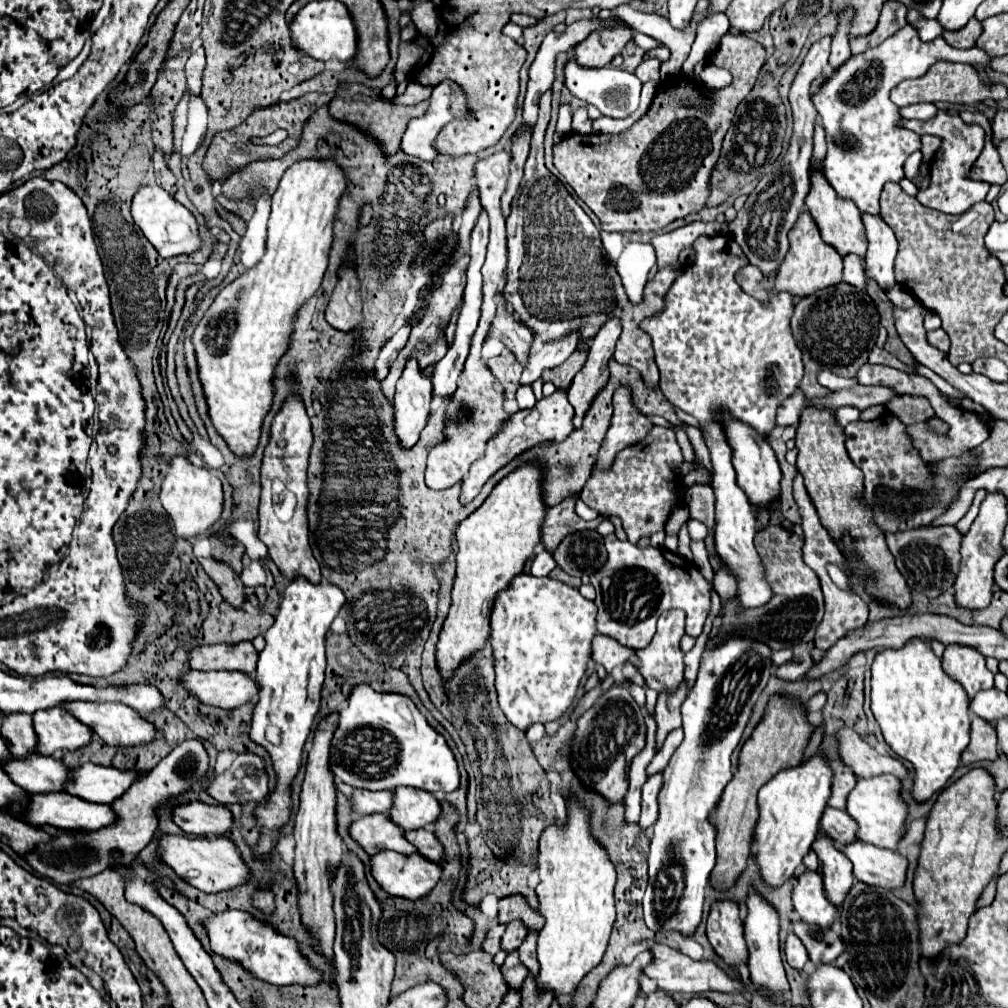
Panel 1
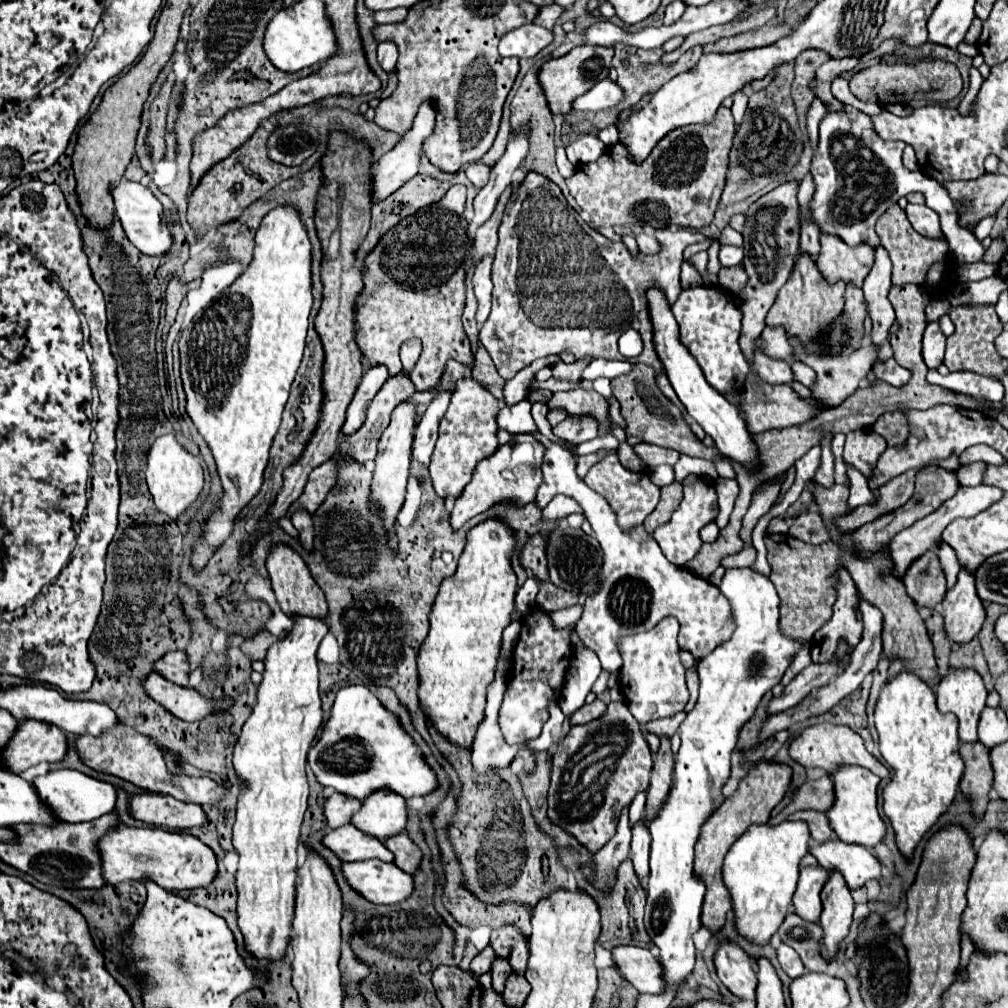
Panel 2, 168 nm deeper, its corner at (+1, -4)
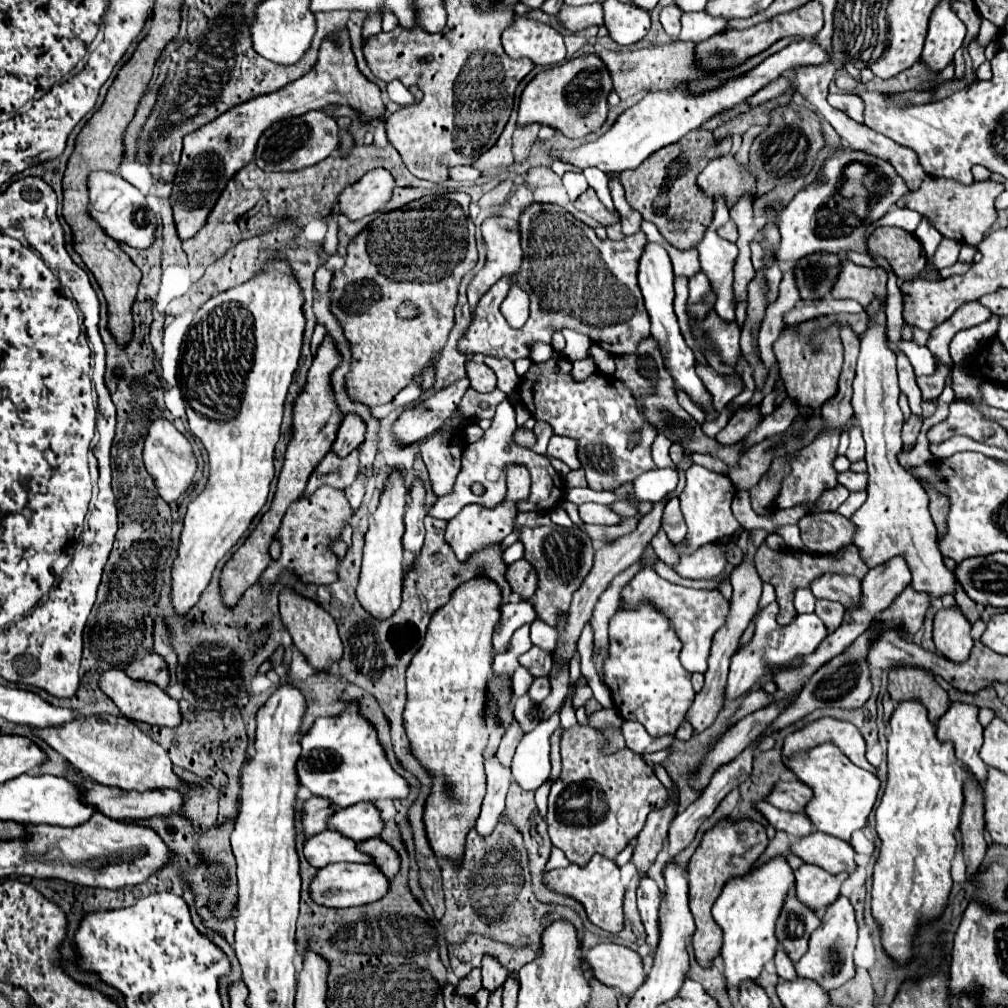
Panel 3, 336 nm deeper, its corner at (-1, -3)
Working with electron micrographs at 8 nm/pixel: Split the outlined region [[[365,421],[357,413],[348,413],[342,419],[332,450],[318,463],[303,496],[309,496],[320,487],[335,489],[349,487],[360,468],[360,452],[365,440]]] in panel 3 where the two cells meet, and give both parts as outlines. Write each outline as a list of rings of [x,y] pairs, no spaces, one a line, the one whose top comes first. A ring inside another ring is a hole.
[[[348,413],[344,416],[332,445],[333,452],[342,458],[349,455],[359,444],[364,443],[365,427],[365,421],[357,413]]]
[[[359,444],[344,458],[334,453],[333,450],[329,451],[309,476],[303,496],[309,496],[324,486],[342,490],[349,487],[356,478],[357,472],[361,470],[361,447],[362,444]]]

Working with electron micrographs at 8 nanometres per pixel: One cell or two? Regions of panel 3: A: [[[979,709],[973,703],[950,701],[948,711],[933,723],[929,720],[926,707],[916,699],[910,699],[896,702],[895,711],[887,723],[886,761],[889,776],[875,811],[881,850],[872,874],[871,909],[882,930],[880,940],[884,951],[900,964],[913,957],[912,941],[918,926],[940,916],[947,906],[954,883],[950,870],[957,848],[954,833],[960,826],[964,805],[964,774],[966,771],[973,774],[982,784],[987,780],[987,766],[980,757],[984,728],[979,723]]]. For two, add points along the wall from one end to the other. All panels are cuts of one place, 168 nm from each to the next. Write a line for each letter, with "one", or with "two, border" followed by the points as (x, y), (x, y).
A: two, border (936, 723), (936, 735), (942, 741), (950, 741), (952, 743), (953, 754), (966, 770)

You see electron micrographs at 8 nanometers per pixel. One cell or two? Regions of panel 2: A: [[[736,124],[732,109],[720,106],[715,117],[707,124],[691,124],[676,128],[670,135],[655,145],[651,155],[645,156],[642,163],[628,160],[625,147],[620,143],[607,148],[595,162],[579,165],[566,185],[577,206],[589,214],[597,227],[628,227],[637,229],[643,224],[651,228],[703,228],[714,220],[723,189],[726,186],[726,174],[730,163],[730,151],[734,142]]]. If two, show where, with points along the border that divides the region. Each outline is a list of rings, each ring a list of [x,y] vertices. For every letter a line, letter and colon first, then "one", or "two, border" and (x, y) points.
A: one

